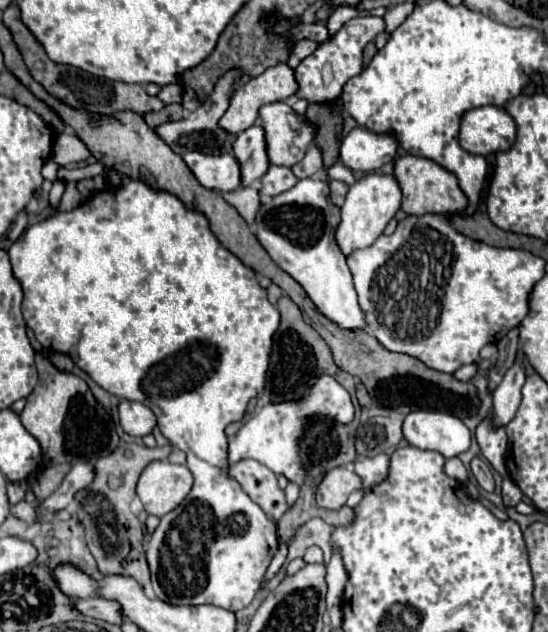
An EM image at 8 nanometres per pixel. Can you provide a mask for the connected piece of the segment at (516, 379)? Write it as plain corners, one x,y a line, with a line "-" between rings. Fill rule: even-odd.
514,363
512,369
504,375
502,383
494,391
494,411
492,411
492,427
506,427
518,407
520,407
520,389
524,385
524,369

